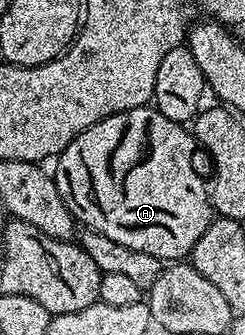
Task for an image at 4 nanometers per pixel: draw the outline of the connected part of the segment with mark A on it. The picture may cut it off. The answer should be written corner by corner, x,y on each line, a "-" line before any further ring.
143,105
137,109
110,115
106,119
94,123
94,127
79,133
54,161
54,165
56,165
54,178
57,183
58,193
76,221
81,226
95,229
97,233
106,235
106,239
110,239
114,243
122,243
122,247
130,247
134,251
146,251
146,255
154,255
162,263
183,262
191,254
193,247
198,243
198,239
202,239
202,235
206,235
206,231
211,227
214,220
209,186
206,181
200,178
200,173
196,170
195,163
192,162
192,156
195,155
196,149
198,153
198,142
189,130
187,133
184,129
187,128
181,122
166,119
166,115
162,115
154,107

